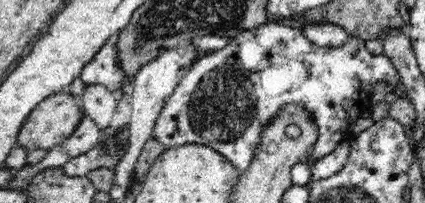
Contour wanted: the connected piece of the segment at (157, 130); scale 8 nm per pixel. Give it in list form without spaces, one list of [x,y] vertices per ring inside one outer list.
[[[275,20],[235,35],[224,43],[218,51],[201,55],[187,74],[175,87],[172,95],[161,109],[151,137],[168,147],[184,144],[208,145],[231,161],[241,172],[250,165],[256,145],[260,143],[262,125],[266,125],[282,105],[301,103],[317,125],[319,136],[314,144],[309,162],[300,162],[291,169],[294,186],[307,186],[311,181],[310,165],[332,153],[336,145],[347,141],[348,128],[358,117],[360,101],[364,101],[374,85],[384,82],[395,91],[400,86],[401,77],[392,60],[386,55],[372,55],[364,46],[365,40],[352,36],[346,44],[337,48],[325,48],[313,44],[302,30],[284,26]]]

